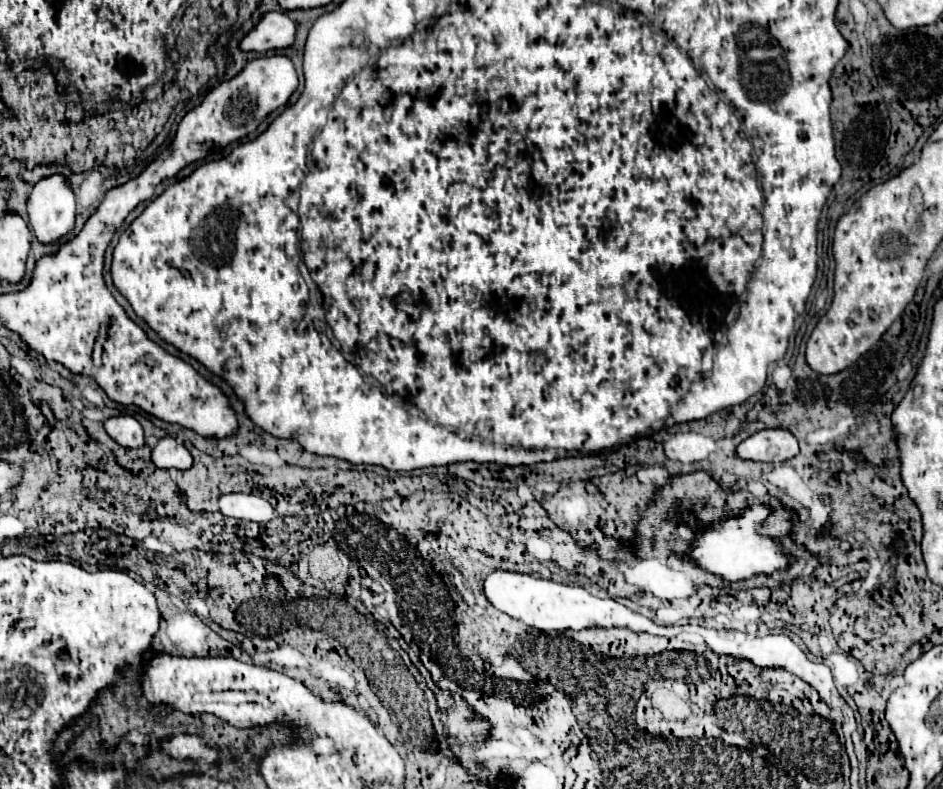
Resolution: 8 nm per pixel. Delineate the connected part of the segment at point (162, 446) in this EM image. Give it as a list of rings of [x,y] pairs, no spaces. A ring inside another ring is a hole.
[[[164,437],[152,449],[152,461],[160,469],[190,469],[192,455],[172,437]]]

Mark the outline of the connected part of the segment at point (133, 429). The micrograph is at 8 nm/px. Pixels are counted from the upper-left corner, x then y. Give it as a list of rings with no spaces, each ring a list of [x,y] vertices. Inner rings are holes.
[[[118,415],[118,417],[106,419],[104,421],[104,429],[114,441],[118,441],[120,445],[124,445],[128,449],[144,445],[142,425],[130,415]]]

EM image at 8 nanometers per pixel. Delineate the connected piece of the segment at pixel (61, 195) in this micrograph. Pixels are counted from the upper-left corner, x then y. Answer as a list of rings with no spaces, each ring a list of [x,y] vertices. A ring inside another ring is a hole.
[[[54,173],[34,185],[28,199],[28,217],[40,243],[52,243],[72,231],[76,197],[66,175]]]

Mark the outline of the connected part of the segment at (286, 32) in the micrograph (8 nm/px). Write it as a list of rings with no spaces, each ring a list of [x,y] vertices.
[[[270,11],[262,15],[262,19],[242,37],[240,49],[242,51],[270,51],[270,49],[284,49],[294,43],[296,23],[288,19],[282,11]]]

